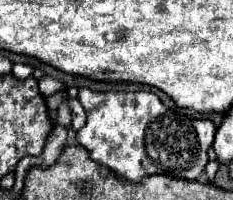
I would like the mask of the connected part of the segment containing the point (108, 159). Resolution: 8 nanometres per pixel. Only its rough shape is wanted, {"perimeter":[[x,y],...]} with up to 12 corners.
{"perimeter":[[79,88],[77,132],[129,182],[197,180],[213,122],[153,92]]}

